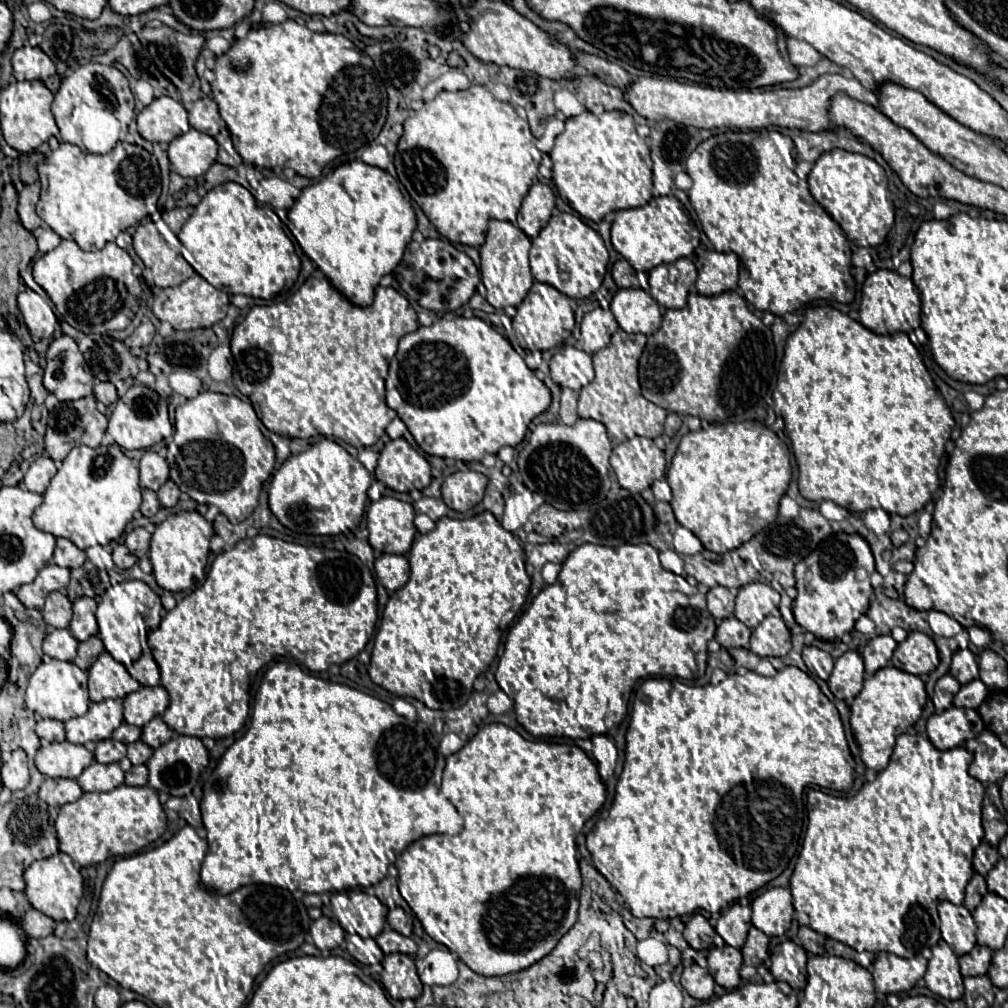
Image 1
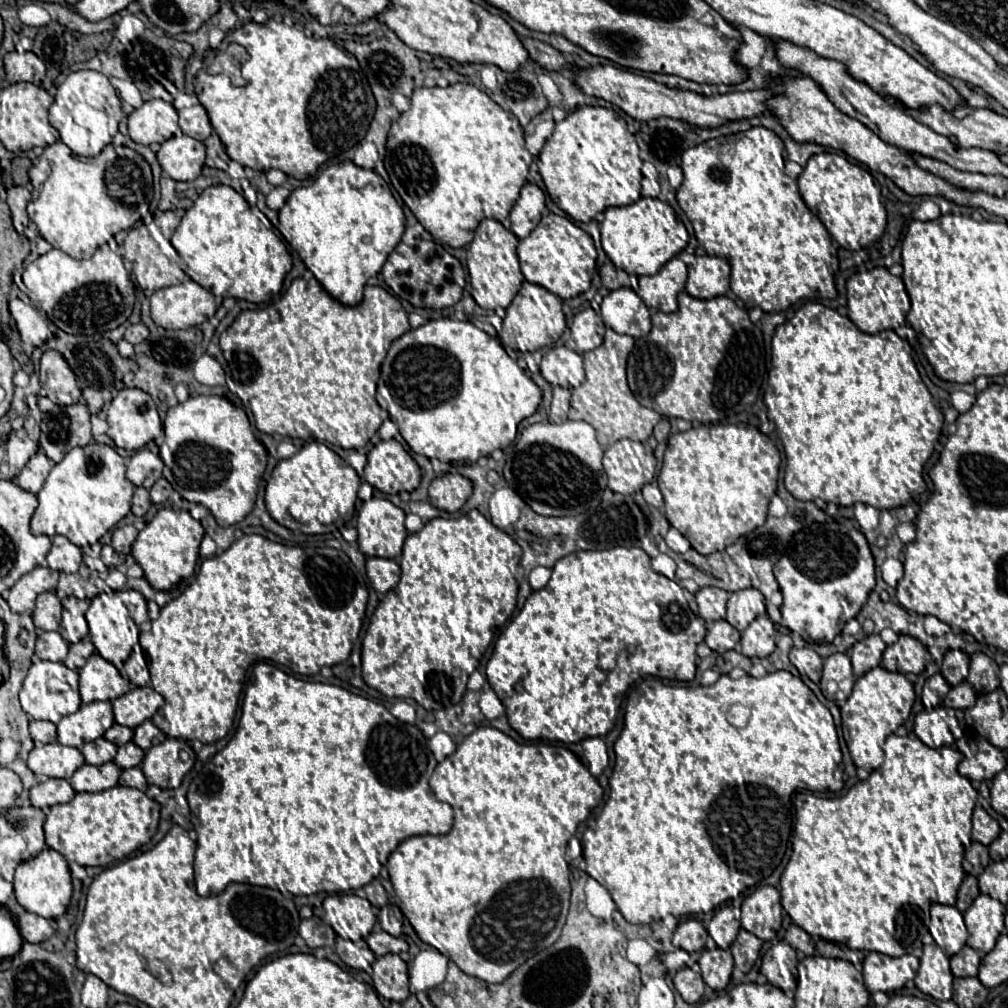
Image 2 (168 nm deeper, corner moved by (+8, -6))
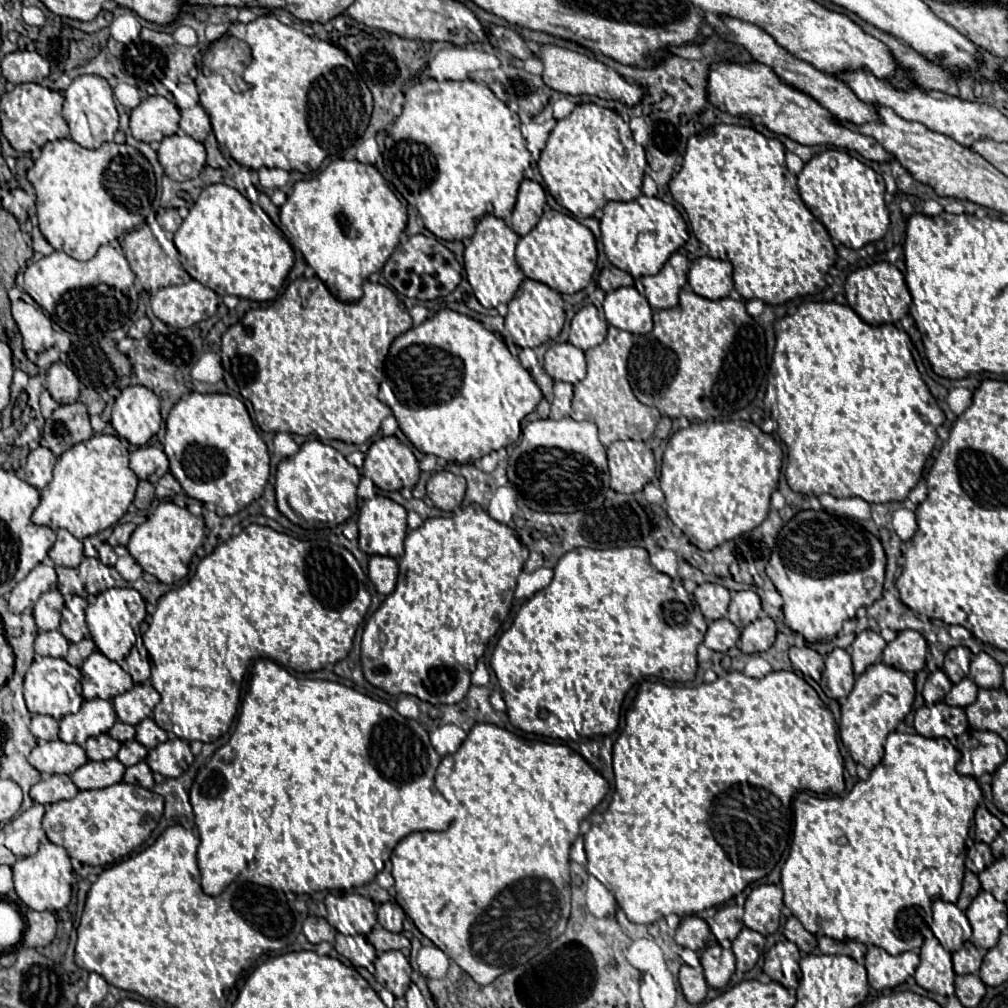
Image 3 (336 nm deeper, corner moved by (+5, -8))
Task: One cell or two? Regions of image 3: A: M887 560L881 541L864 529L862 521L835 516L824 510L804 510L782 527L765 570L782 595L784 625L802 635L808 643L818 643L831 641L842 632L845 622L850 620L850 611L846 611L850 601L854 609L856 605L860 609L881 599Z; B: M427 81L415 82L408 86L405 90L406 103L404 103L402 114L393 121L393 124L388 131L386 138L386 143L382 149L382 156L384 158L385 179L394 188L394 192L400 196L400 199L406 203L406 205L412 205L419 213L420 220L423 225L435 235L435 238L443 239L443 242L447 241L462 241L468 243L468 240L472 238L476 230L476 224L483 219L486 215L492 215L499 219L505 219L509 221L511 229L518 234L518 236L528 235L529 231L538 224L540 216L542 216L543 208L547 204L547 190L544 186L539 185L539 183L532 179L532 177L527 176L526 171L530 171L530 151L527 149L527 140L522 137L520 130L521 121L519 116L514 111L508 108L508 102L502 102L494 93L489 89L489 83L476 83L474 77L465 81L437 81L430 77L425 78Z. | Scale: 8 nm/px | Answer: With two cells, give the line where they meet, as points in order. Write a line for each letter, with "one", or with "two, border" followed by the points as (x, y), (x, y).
A: one
B: two, border (526, 175), (517, 188), (516, 200), (510, 213), (509, 221)

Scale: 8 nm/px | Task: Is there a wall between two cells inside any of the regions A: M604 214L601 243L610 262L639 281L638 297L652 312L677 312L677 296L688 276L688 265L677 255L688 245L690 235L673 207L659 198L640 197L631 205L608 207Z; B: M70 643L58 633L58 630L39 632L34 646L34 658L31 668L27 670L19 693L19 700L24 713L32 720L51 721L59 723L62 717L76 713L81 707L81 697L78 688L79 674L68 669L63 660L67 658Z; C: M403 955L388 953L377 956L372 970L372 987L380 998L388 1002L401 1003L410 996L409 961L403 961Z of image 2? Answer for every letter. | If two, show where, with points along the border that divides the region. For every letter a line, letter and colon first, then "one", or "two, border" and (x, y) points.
A: two, border (676, 256), (670, 258), (656, 272), (635, 277)
B: two, border (35, 657), (49, 660), (62, 662)
C: one

